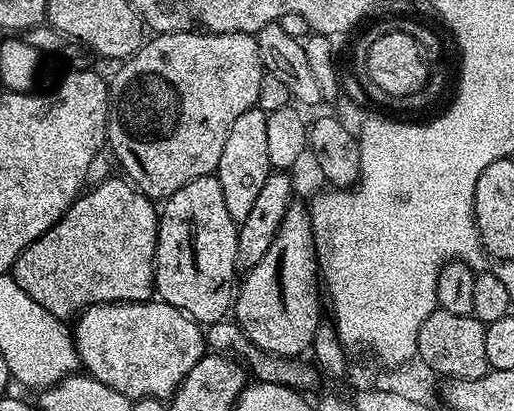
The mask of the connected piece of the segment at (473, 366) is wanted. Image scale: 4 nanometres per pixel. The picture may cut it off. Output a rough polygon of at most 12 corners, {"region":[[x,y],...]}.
{"region":[[431,308],[416,357],[443,378],[489,373],[486,326]]}

